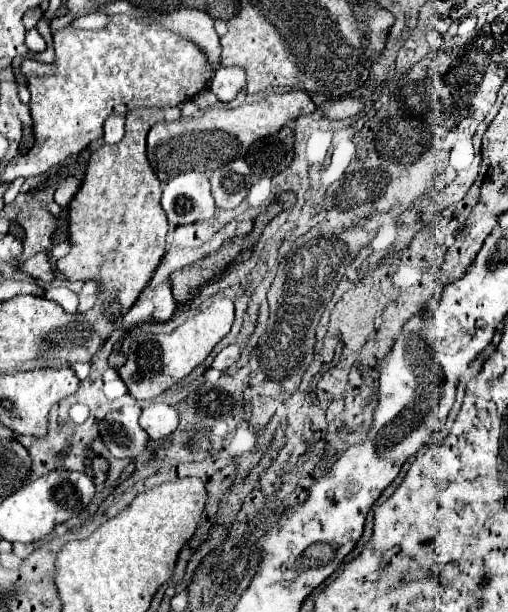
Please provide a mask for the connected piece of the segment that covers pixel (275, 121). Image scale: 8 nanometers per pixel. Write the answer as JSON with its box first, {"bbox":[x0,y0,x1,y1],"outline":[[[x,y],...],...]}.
{"bbox":[147,90,317,182],"outline":[[[303,90],[287,94],[269,94],[265,100],[255,104],[243,104],[233,110],[211,108],[199,118],[181,118],[177,122],[159,122],[149,130],[147,136],[147,158],[161,182],[169,182],[185,170],[213,172],[233,160],[245,160],[247,150],[259,138],[279,132],[289,120],[301,114],[315,112],[317,106],[311,96]]]}

